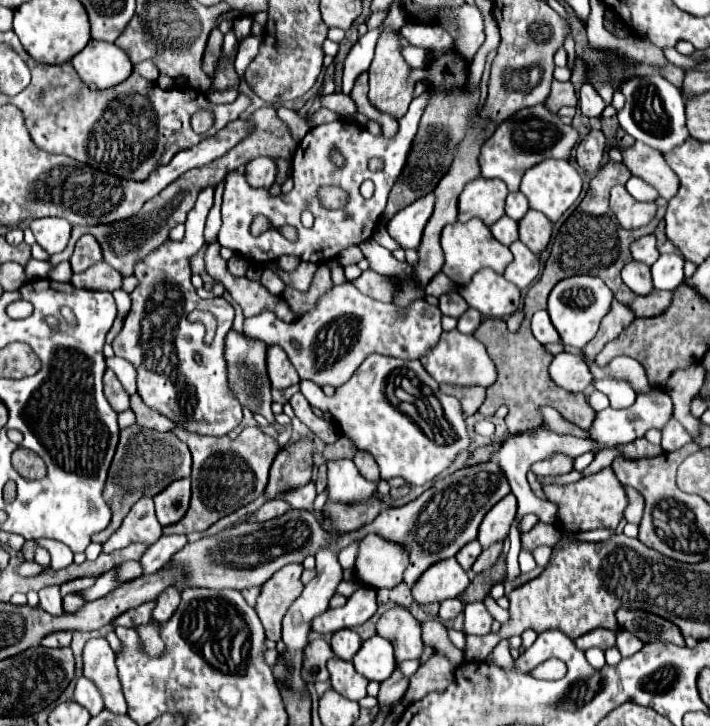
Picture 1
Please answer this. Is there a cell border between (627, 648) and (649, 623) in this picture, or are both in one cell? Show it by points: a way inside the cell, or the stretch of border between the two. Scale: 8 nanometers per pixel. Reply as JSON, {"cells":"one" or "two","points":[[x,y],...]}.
{"cells":"two","points":[[619,629],[627,630],[628,632],[630,632],[630,634],[634,634],[634,636],[636,636],[636,638],[639,638],[644,644]]}

